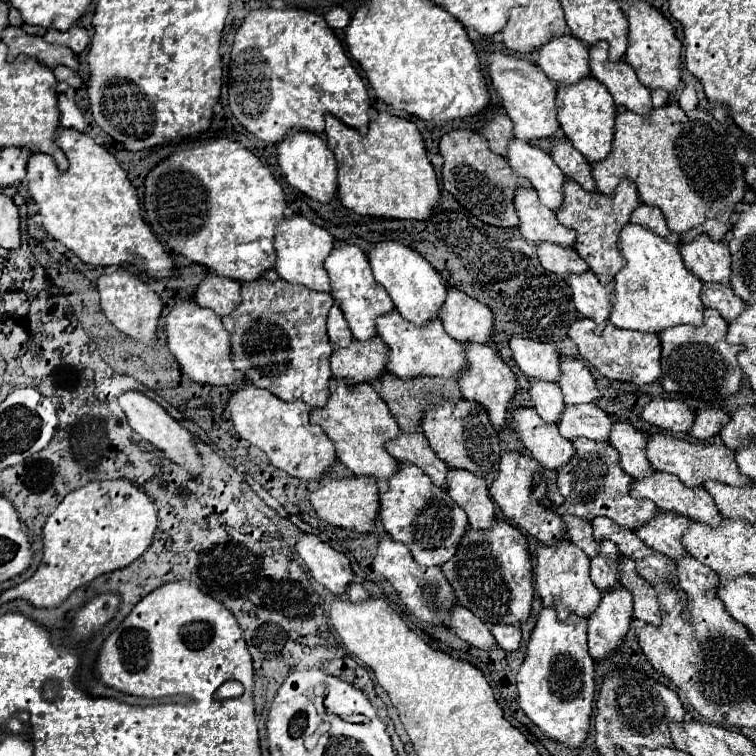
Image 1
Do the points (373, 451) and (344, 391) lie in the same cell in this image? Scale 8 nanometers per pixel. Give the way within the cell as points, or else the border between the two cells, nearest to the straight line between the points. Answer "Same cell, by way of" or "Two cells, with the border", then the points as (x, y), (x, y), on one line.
Same cell, by way of (367, 447), (357, 434), (360, 419)

